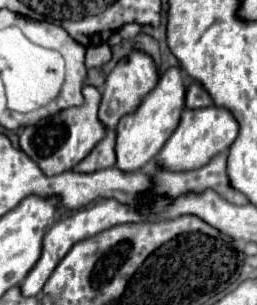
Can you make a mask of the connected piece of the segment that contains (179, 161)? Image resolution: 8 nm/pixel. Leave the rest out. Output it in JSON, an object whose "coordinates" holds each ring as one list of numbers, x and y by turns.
{"coordinates":[[208,106,208,108,198,108,198,110,186,108,182,112,182,120,180,120,176,132,168,138,164,148,158,152,156,164,160,164,168,170,176,170,176,172,202,168,216,154,228,150,232,146,232,142,236,140,236,136,238,136,238,122,230,110,220,108,220,106]]}

